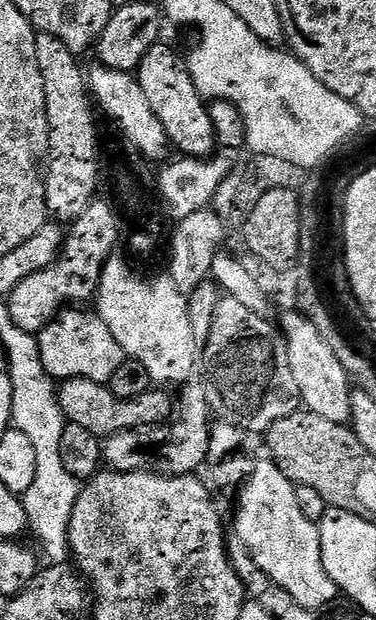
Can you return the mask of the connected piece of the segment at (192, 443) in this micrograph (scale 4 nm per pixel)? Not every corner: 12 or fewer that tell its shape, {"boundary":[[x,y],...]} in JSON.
{"boundary":[[190,380],[165,424],[102,442],[112,470],[201,471],[212,402]]}

